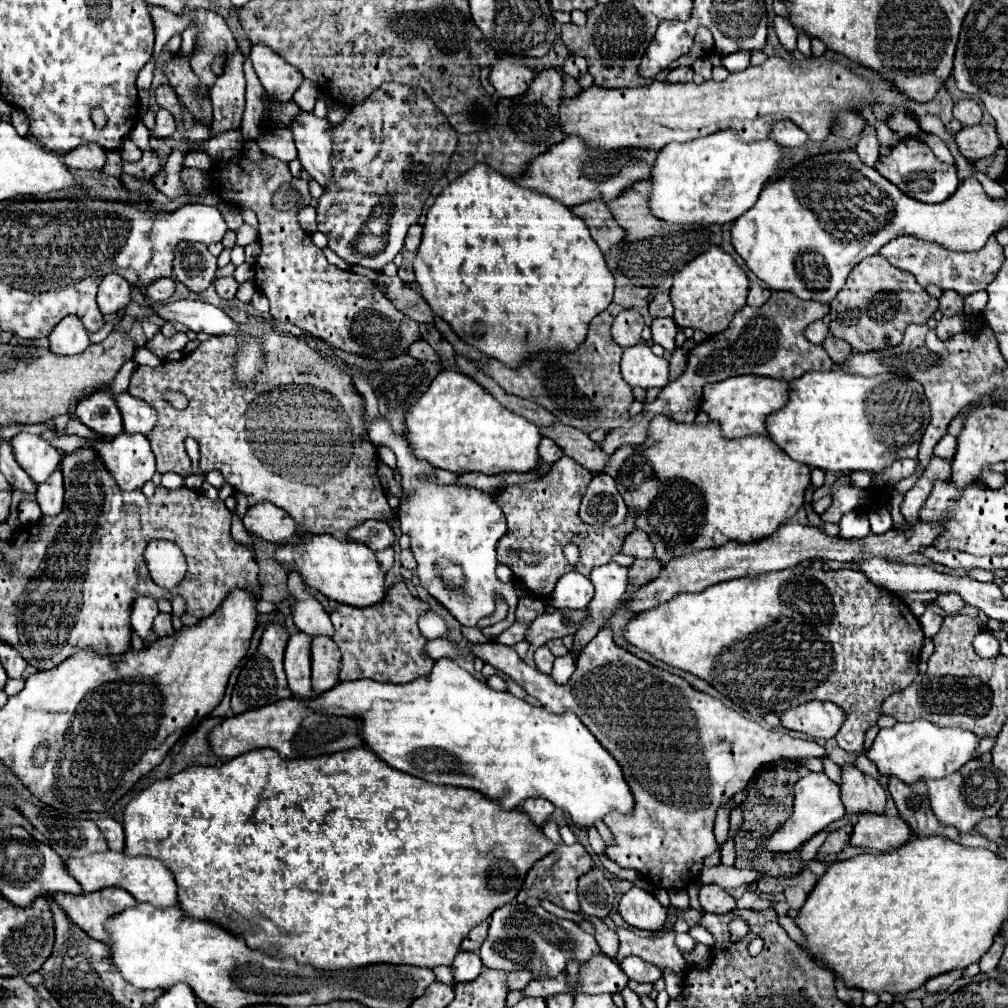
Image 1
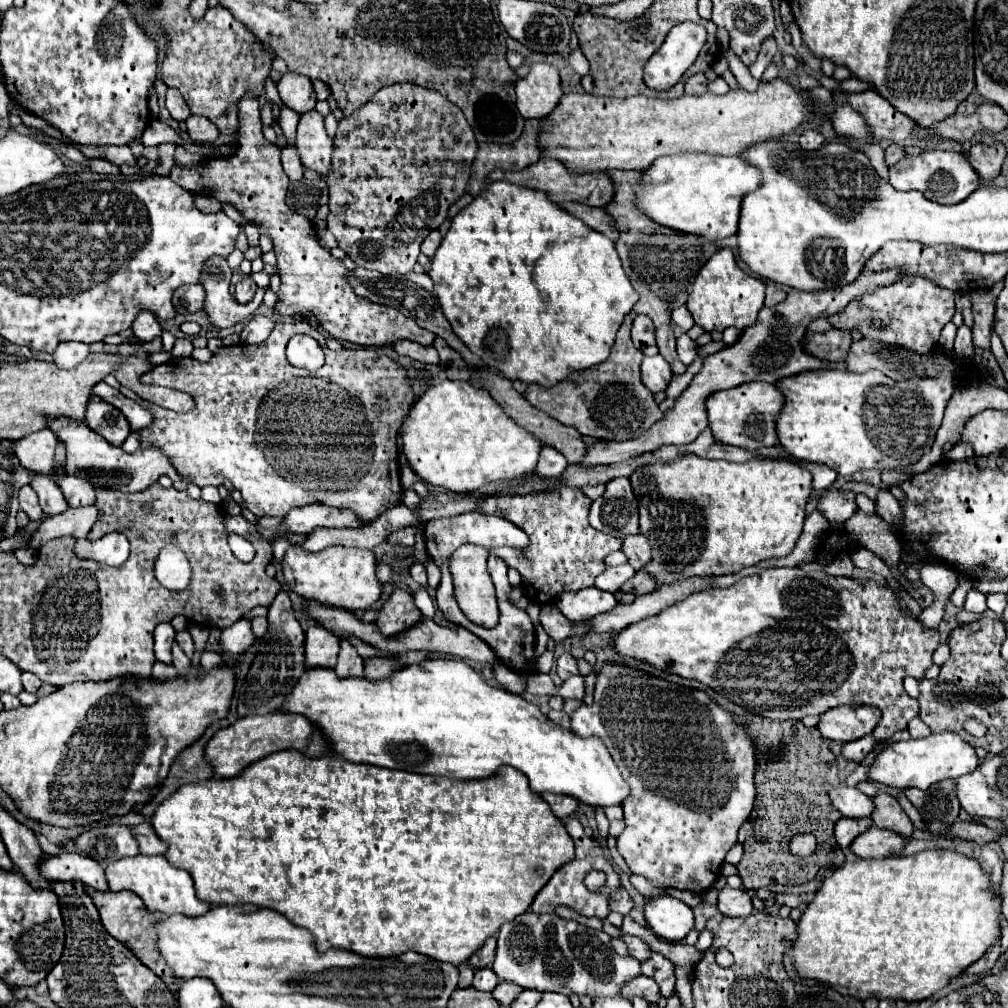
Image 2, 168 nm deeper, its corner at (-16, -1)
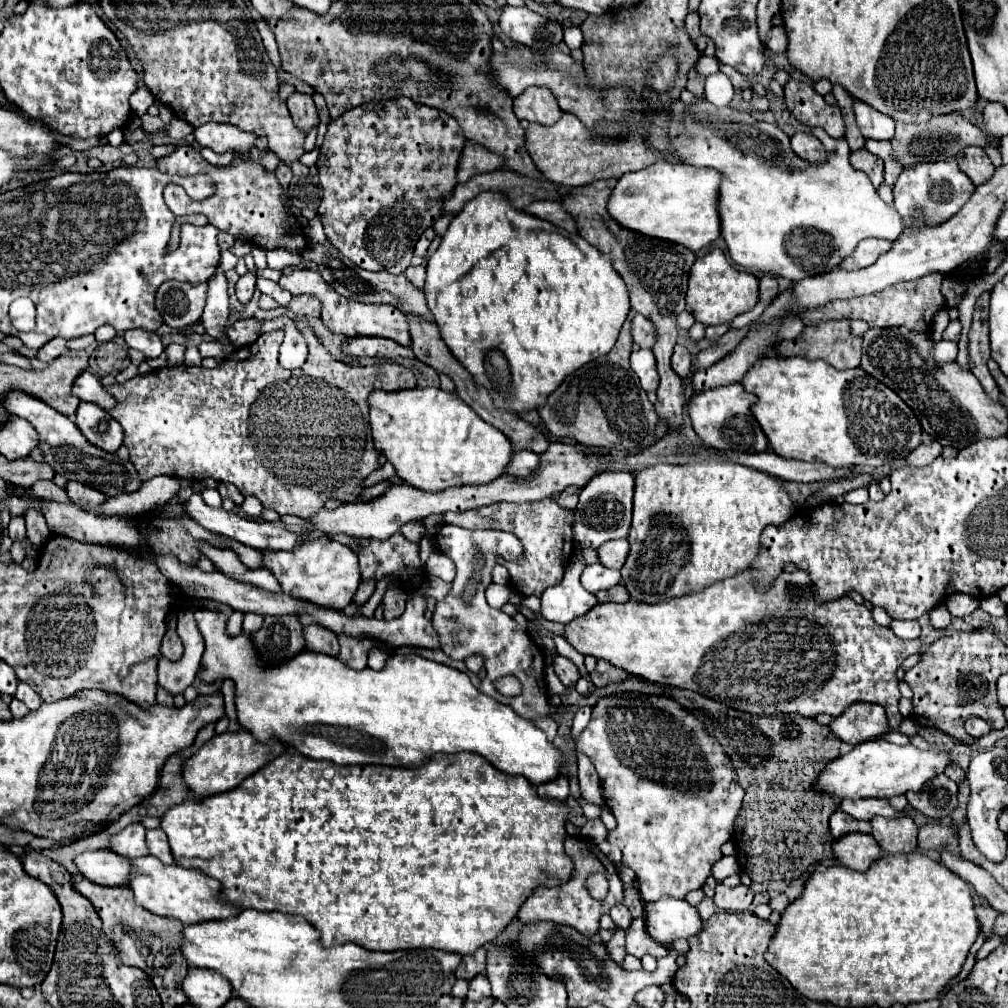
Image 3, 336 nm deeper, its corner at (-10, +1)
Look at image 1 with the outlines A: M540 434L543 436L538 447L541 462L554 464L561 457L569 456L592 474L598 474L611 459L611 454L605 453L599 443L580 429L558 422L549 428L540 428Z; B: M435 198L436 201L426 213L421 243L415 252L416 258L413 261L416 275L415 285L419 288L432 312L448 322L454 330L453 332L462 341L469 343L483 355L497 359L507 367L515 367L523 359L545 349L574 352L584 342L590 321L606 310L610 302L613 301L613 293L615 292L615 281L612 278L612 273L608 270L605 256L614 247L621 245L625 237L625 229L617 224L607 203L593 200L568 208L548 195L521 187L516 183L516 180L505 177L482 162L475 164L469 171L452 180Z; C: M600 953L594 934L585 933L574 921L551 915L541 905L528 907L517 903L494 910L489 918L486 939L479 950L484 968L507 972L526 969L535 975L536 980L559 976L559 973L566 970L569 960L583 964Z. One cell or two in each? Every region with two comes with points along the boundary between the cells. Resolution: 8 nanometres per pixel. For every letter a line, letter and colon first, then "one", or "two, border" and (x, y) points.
A: two, border (543, 437), (549, 436), (561, 448), (564, 455)
B: two, border (570, 208), (585, 224), (591, 238), (604, 256)
C: one

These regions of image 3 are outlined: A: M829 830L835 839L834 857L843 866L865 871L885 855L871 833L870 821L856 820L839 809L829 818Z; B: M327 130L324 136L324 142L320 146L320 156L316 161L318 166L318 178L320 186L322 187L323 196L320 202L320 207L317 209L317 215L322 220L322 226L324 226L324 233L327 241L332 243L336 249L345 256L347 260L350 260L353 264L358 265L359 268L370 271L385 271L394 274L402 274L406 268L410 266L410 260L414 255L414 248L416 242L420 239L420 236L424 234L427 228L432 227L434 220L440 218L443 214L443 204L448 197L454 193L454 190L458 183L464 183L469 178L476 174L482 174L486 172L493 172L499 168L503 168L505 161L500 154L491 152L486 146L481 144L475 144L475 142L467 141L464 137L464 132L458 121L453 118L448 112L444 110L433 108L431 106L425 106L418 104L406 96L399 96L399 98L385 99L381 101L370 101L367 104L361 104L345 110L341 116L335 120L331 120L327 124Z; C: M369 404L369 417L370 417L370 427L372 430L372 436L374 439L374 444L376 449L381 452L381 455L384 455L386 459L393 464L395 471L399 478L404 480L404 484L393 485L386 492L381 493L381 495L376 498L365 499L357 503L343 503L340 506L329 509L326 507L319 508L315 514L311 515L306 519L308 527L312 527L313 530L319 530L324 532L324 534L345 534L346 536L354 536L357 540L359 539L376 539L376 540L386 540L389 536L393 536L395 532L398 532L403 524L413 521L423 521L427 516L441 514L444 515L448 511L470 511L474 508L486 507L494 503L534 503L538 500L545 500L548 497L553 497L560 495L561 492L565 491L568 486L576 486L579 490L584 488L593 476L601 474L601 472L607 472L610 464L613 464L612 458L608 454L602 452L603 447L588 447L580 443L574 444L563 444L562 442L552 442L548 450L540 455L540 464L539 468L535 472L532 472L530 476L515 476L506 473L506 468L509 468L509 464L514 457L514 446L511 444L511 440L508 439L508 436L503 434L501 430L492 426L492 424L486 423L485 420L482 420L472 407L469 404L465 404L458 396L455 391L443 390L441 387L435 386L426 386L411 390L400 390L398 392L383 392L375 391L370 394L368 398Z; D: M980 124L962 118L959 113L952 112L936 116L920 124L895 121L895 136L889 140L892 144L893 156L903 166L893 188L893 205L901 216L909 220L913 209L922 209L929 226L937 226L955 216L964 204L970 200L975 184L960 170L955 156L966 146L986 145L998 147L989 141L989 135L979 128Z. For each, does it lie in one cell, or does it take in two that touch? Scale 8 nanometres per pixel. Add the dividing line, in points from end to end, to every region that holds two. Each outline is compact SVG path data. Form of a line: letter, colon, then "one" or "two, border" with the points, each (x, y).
A: two, border (870, 833), (853, 831), (835, 839)
B: two, border (467, 141), (461, 149), (457, 164), (456, 178), (459, 182)
C: two, border (505, 473), (487, 483), (453, 485), (435, 492), (426, 491), (404, 483)
D: two, border (954, 157), (923, 160), (903, 167)

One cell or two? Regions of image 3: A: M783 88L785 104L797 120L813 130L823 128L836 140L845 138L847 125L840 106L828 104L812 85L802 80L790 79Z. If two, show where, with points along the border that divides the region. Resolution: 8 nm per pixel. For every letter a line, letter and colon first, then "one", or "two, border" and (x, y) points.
A: one

